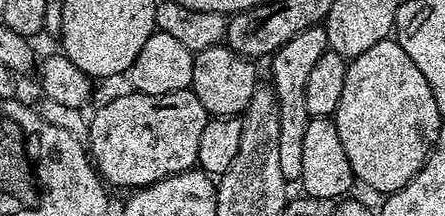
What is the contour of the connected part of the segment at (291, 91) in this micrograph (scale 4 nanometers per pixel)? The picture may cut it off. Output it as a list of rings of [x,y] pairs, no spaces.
[[[316,27],[309,31],[301,31],[301,35],[293,35],[285,47],[272,53],[269,58],[271,77],[275,98],[279,101],[279,122],[281,123],[281,137],[278,142],[281,175],[289,183],[299,181],[301,175],[301,146],[305,139],[305,127],[308,123],[307,108],[305,107],[305,82],[309,80],[309,71],[321,59],[321,55],[328,52],[326,28]]]

